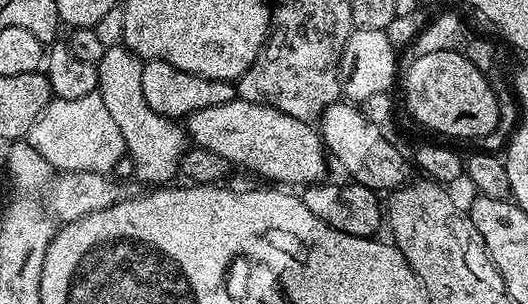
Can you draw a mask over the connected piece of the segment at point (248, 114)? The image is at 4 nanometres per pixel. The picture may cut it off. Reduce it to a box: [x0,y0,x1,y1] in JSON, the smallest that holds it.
[187,99,327,187]

